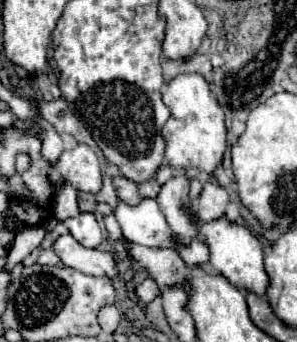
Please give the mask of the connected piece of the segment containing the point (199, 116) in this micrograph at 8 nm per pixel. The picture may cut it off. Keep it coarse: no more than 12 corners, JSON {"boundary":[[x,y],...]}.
{"boundary":[[179,75],[163,93],[171,167],[213,173],[225,117],[207,81]]}

